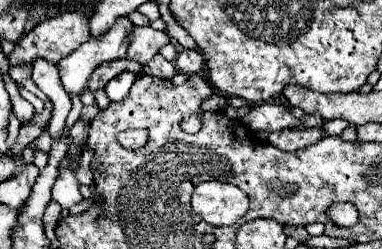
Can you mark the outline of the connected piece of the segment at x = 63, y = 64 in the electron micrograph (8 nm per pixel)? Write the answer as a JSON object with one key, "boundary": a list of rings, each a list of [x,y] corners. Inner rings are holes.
{"boundary":[[[118,18],[118,22],[104,34],[104,38],[92,38],[62,58],[58,62],[58,70],[66,94],[82,96],[88,90],[88,78],[100,64],[124,58],[130,30],[132,22],[128,18]]]}

